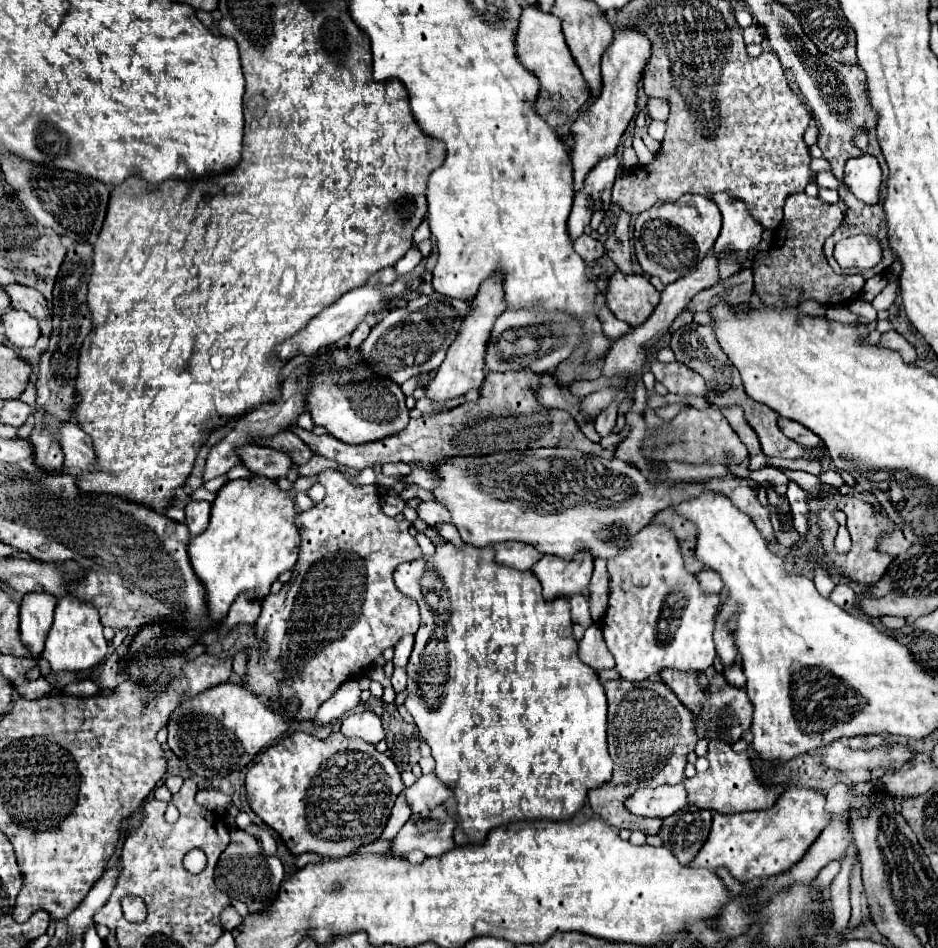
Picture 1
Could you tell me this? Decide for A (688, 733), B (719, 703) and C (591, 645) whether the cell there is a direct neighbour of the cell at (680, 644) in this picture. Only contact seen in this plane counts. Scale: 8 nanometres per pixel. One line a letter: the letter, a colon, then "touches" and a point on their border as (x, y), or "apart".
A: touches (630, 681)
B: touches (683, 670)
C: touches (609, 652)

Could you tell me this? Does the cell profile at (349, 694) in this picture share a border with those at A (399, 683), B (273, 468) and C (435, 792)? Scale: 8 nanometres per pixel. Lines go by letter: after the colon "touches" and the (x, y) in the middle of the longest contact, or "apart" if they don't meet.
A: apart
B: apart
C: apart

